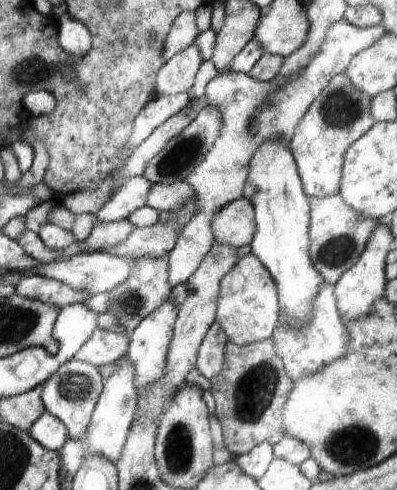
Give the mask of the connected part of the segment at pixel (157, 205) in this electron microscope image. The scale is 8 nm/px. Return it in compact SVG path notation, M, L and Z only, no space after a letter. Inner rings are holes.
M184 180L169 185L151 184L145 206L152 207L159 212L173 211L179 209L186 199L193 197L193 188Z

